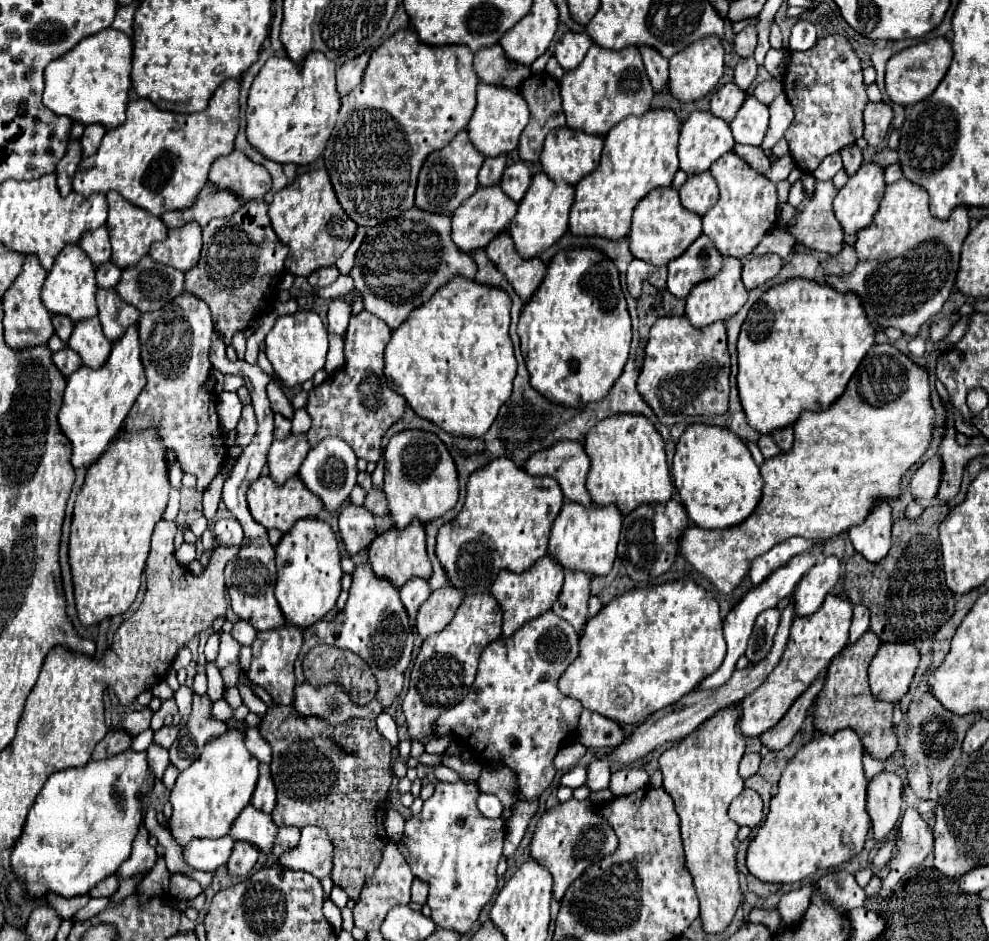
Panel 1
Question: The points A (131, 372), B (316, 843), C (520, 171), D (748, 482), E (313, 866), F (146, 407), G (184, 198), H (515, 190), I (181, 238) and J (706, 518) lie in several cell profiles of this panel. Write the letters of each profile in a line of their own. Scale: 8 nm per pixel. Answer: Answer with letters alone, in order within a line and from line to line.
A
B E
C H
D J
F
G
I

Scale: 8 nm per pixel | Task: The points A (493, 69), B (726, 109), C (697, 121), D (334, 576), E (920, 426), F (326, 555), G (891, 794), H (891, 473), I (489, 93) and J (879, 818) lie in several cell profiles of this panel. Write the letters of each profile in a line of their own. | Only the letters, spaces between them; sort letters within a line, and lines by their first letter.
A
B
C
D F
E H
G J
I

